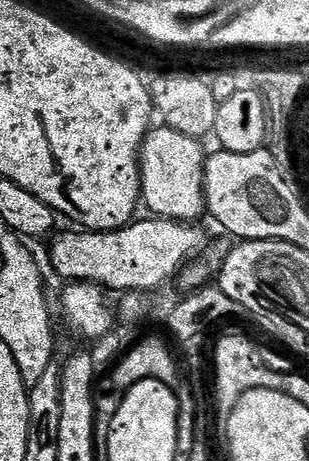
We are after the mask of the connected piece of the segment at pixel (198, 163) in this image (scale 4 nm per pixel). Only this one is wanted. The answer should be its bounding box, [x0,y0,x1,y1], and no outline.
[141,126,207,222]

